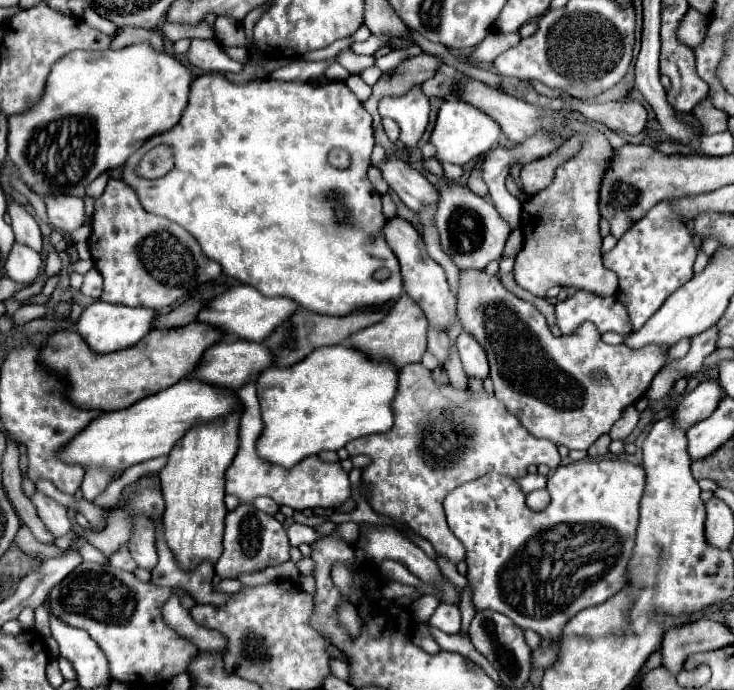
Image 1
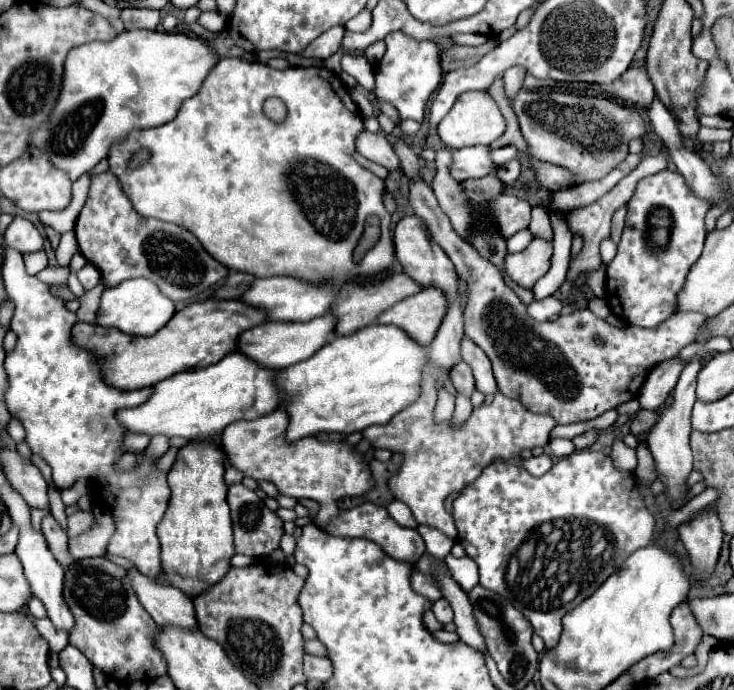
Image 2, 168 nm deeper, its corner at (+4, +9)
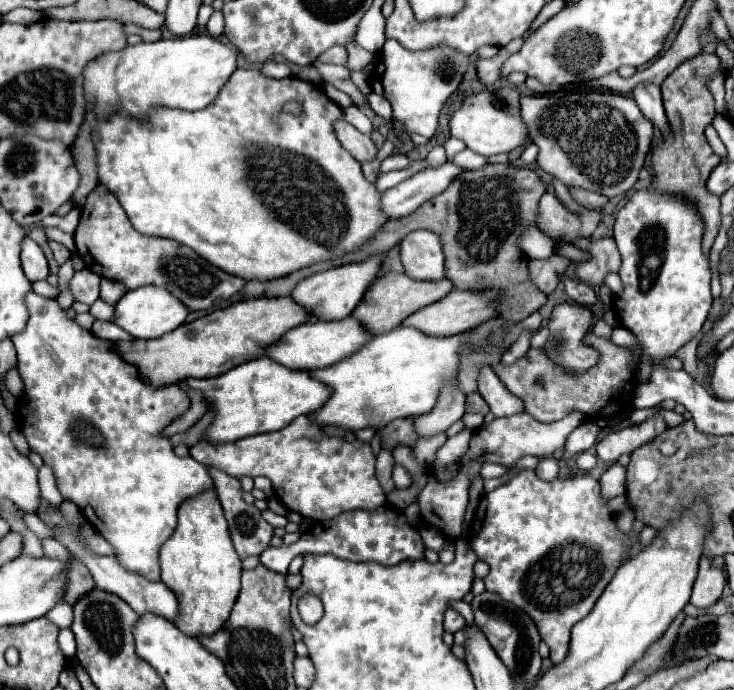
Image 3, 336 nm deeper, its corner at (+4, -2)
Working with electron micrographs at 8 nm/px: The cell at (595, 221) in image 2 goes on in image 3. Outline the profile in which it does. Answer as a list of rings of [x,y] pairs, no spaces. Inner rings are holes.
[[[563,302],[563,304],[557,304],[553,308],[553,314],[549,318],[549,340],[545,342],[543,350],[547,352],[547,356],[561,368],[565,368],[567,372],[571,374],[579,374],[579,372],[585,372],[589,370],[591,366],[597,364],[599,360],[599,352],[593,350],[593,348],[587,348],[583,344],[583,338],[585,334],[591,330],[593,326],[593,312],[589,310],[589,306],[581,306],[581,304],[575,304],[575,302]]]

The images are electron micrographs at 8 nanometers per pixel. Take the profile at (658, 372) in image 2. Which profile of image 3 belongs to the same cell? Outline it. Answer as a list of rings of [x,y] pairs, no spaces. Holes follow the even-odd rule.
[[[655,414],[651,420],[645,420],[643,424],[637,424],[635,428],[613,430],[597,442],[597,458],[607,464],[613,464],[623,454],[633,454],[635,448],[655,440],[657,434],[665,430],[667,430],[667,424],[659,414]]]

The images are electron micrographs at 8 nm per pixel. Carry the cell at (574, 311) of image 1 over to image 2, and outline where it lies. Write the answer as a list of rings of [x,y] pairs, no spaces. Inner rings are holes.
[[[545,297],[541,301],[533,301],[527,307],[529,315],[537,321],[547,321],[547,317],[551,317],[553,313],[561,313],[561,309],[563,309],[563,303],[557,297]]]

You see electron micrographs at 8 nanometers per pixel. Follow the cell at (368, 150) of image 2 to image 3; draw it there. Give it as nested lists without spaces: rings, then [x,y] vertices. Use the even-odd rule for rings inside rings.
[[[337,120],[333,126],[335,126],[337,140],[341,142],[341,146],[345,146],[351,152],[351,156],[355,156],[359,162],[375,158],[377,146],[373,144],[373,140],[367,134],[357,132],[357,128],[353,128],[345,120]]]

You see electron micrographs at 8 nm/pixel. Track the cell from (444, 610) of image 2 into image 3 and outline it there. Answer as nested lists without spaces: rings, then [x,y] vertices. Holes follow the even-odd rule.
[[[449,608],[449,610],[445,612],[445,630],[447,630],[447,632],[457,632],[457,630],[461,630],[461,628],[465,628],[463,616],[461,616],[457,610]]]

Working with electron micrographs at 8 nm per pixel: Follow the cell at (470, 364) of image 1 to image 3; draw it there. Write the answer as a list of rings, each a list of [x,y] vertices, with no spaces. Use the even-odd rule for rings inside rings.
[[[481,368],[479,374],[479,394],[485,398],[485,402],[489,404],[491,412],[501,418],[501,416],[513,416],[513,414],[521,414],[525,410],[523,400],[519,400],[517,396],[513,396],[505,384],[499,380],[499,376],[489,368]]]

